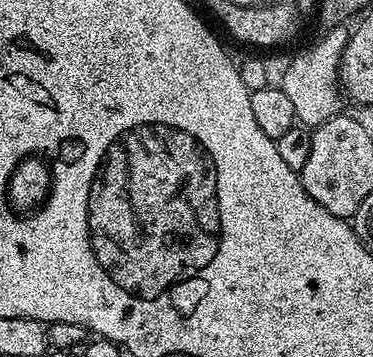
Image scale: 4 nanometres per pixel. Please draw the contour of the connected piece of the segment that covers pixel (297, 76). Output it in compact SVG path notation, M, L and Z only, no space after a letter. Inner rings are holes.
M337 27L323 33L321 40L313 48L305 50L288 64L284 72L282 87L294 105L297 121L304 126L315 126L324 120L337 115L336 103L342 100L342 92L338 87L340 59L344 53L344 45L348 42L349 33L343 27Z

